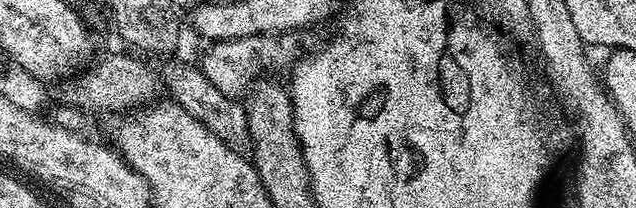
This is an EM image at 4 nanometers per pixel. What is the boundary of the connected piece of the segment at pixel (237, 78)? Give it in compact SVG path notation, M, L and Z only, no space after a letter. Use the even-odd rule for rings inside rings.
M270 33L242 39L219 39L206 46L209 48L206 49L205 56L199 60L199 66L205 72L207 81L211 81L211 85L215 85L219 93L230 97L241 97L248 92L251 84L262 72L281 71L284 67L289 69L298 62L302 51L297 37L293 33ZM261 67L265 71L261 71Z

